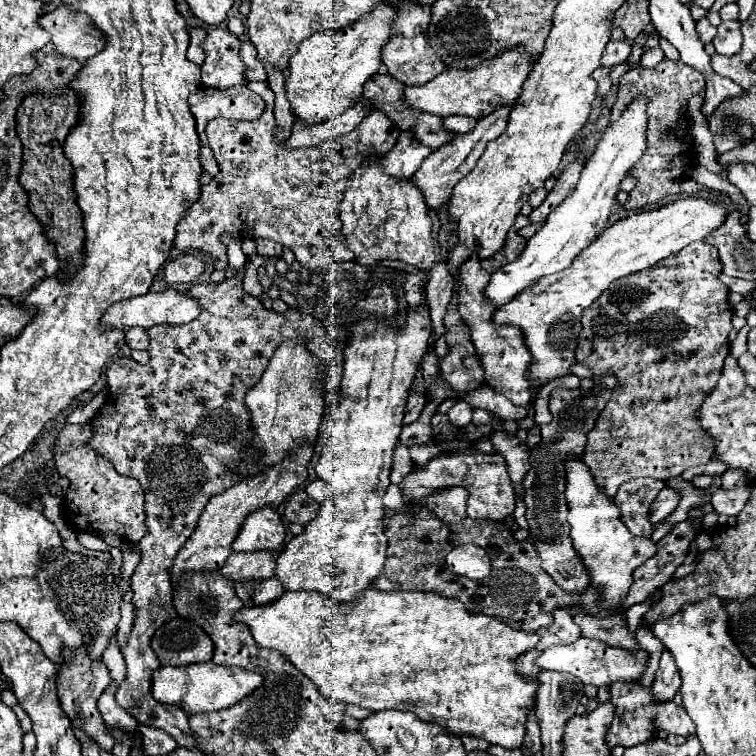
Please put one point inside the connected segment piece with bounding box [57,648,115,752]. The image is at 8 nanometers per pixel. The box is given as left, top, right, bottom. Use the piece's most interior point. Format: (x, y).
(82, 681)

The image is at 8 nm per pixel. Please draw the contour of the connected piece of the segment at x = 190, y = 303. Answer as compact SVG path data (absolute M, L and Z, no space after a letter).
M165 288L161 292L147 292L143 296L135 296L135 298L127 298L121 300L117 304L111 304L111 308L105 312L103 316L103 328L131 328L131 326L143 326L143 328L151 328L157 324L187 324L191 320L195 320L201 312L199 300L187 296L187 292L175 290L175 288Z

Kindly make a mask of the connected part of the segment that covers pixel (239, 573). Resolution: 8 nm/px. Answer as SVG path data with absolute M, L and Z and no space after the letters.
M233 552L231 560L219 570L225 578L233 582L251 582L251 580L267 580L273 576L277 556L267 556L265 552Z

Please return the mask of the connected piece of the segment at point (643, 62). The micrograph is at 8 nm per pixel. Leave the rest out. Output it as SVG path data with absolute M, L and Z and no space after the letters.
M651 48L644 51L638 64L640 67L654 67L665 57L665 54L661 48Z

